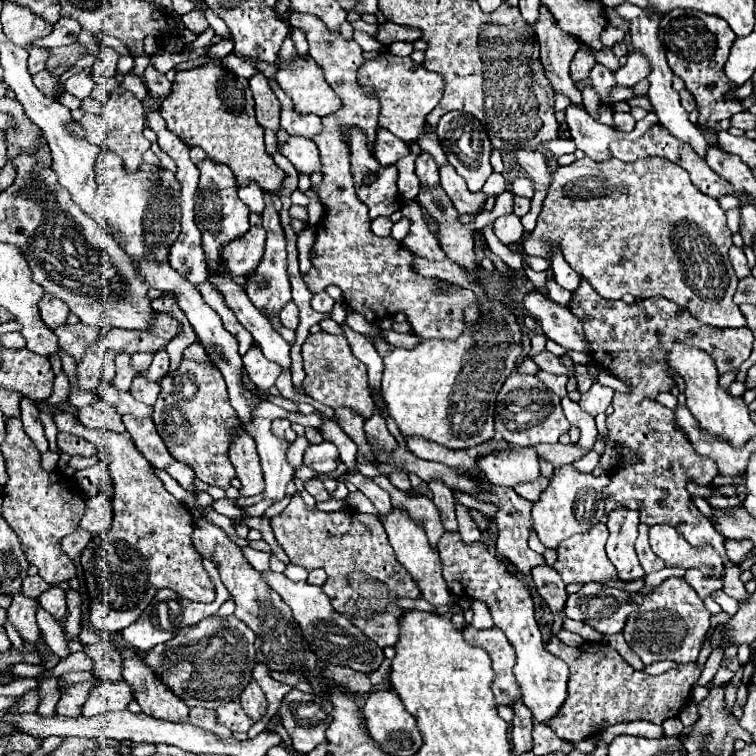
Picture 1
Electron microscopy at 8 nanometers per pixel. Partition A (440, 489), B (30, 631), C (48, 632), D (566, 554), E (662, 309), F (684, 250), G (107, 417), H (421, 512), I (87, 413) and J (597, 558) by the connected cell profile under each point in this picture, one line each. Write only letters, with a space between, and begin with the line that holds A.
A
B
C
D J
E
F
G I
H

